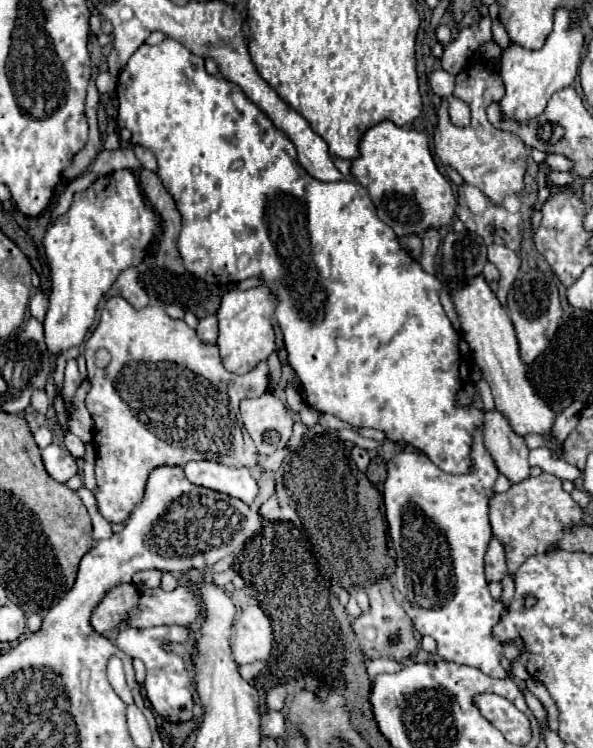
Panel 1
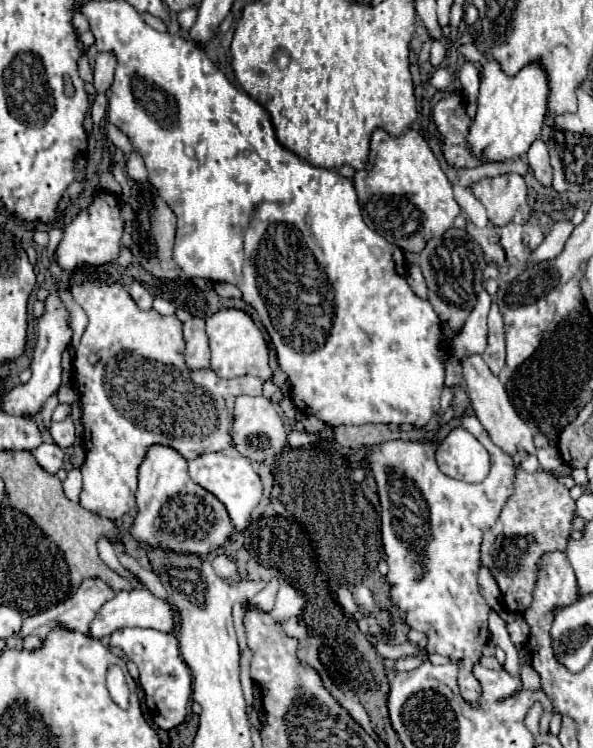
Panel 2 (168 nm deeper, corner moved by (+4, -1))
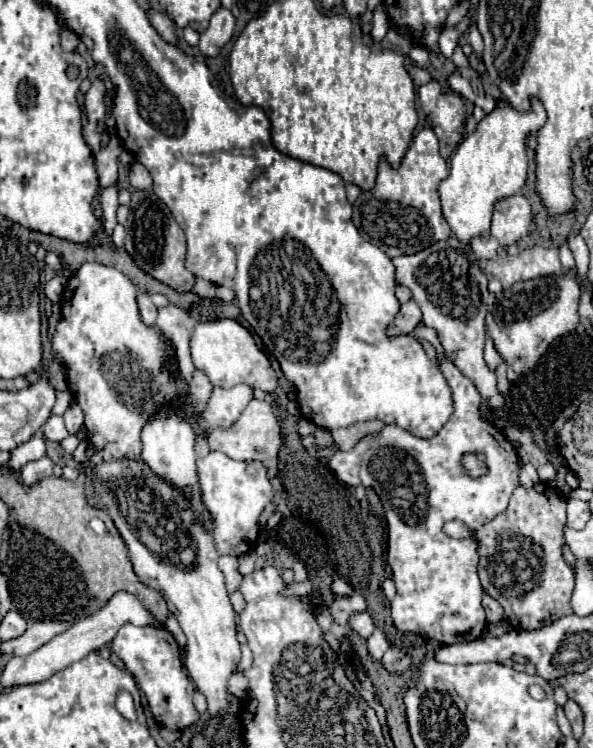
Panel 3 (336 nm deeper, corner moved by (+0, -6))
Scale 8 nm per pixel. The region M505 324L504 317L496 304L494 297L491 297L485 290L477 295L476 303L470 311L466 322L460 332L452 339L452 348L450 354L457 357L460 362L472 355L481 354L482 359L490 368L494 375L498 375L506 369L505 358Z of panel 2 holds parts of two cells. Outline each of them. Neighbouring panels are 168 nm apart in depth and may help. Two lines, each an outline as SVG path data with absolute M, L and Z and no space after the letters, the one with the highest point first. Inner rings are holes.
M485 290L477 295L476 303L464 322L464 326L452 339L450 354L457 357L460 362L472 355L482 354L486 350L487 315L493 299L494 297L491 297Z
M491 300L487 315L488 336L486 350L481 354L482 359L494 375L506 369L505 358L505 324L504 317L496 301Z

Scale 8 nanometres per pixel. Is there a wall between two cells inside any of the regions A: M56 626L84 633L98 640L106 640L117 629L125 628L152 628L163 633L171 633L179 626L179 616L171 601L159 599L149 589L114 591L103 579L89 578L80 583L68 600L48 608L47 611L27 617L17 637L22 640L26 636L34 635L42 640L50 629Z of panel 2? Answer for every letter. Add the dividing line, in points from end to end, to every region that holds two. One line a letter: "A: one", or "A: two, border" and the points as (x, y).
A: two, border (118, 591), (95, 614), (90, 623), (89, 634)

